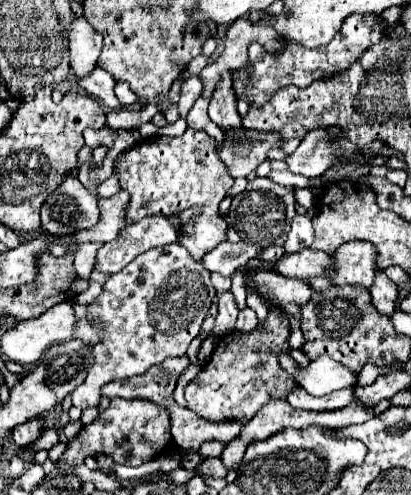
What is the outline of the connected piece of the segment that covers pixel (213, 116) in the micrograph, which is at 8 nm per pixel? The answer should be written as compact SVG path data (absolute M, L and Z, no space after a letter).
M230 72L222 74L222 78L214 90L208 112L210 112L210 120L216 124L222 124L226 128L242 126L242 118L236 110L236 94L232 92L232 74Z

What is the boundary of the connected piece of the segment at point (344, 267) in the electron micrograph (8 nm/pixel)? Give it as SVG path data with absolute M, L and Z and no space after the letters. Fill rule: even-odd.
M346 242L334 254L336 272L330 280L338 286L356 284L366 290L372 288L376 268L376 248L368 242Z

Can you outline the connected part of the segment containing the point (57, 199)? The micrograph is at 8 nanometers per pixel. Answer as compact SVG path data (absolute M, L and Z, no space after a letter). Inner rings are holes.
M66 176L42 204L42 228L50 234L74 234L94 228L100 220L96 196L92 196L82 182Z

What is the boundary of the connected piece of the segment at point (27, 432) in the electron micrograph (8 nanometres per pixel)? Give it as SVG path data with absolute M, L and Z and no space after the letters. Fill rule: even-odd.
M36 418L36 420L30 420L30 422L24 422L24 424L16 426L16 428L12 430L12 440L14 440L20 448L30 446L30 444L40 436L42 424L44 424L44 418Z

